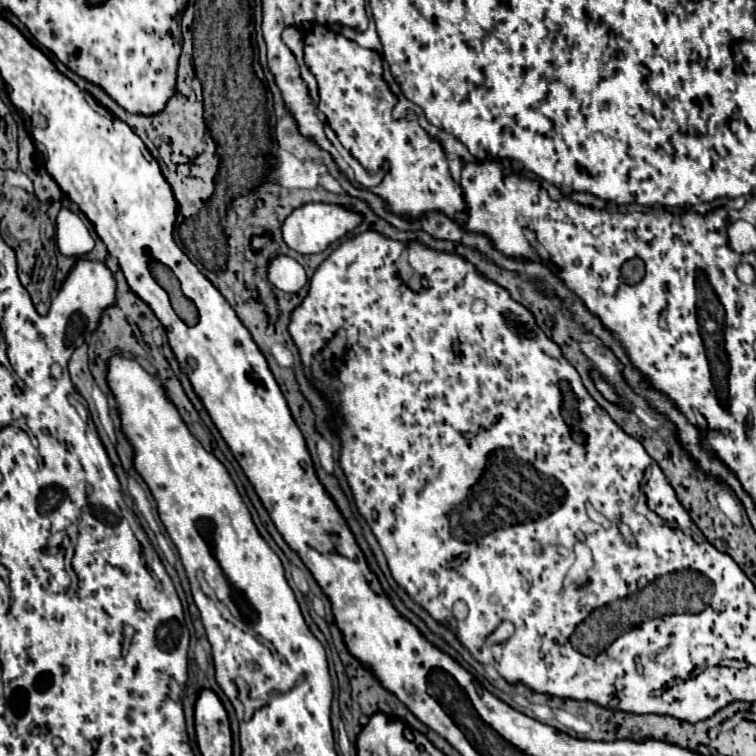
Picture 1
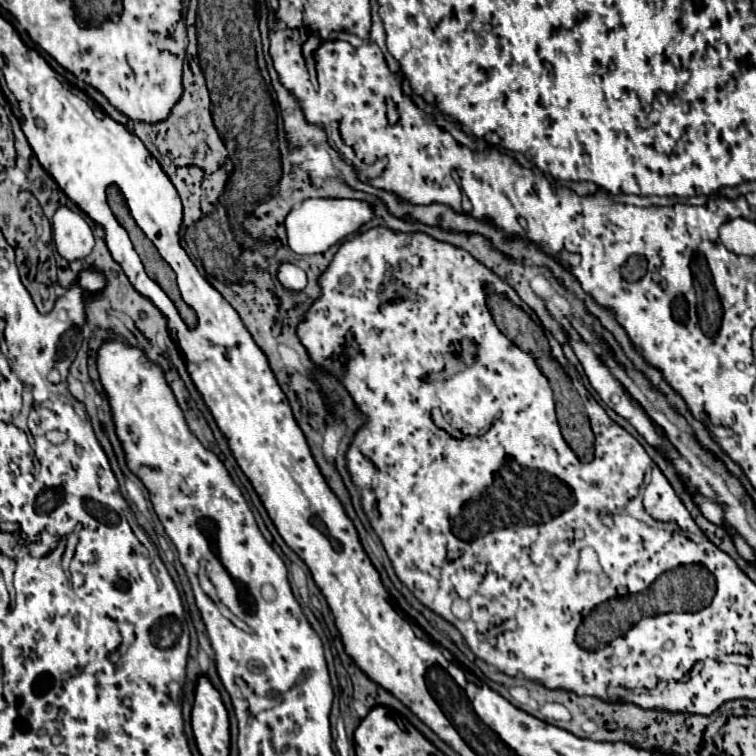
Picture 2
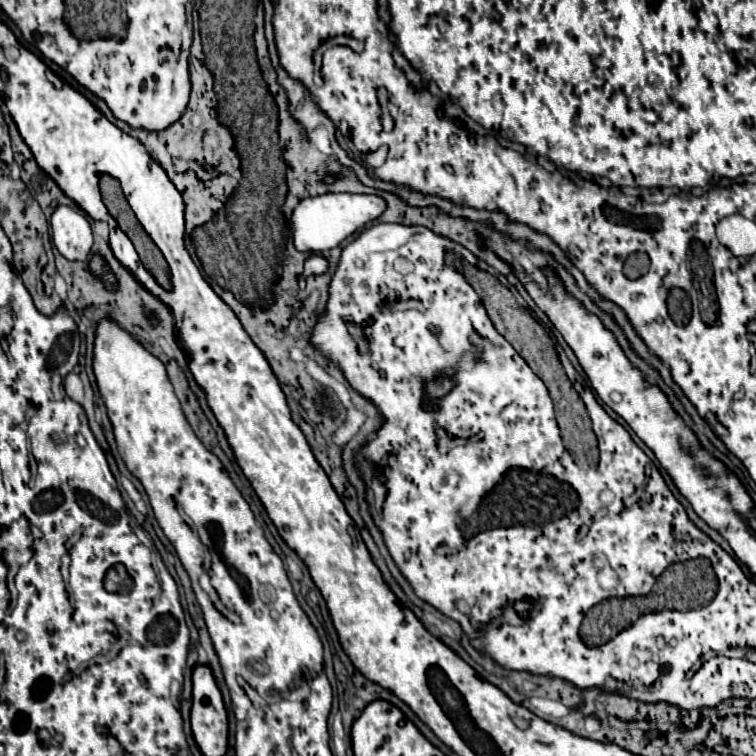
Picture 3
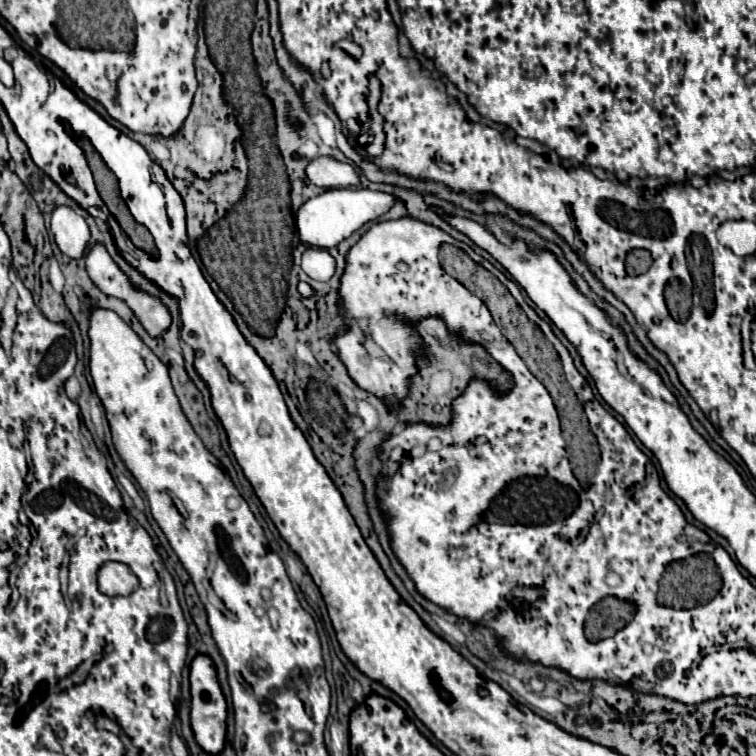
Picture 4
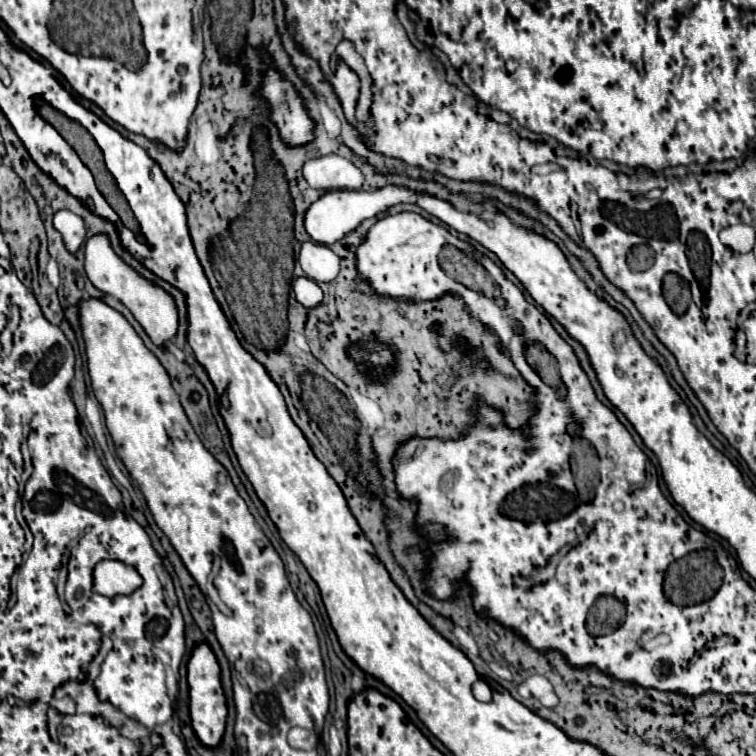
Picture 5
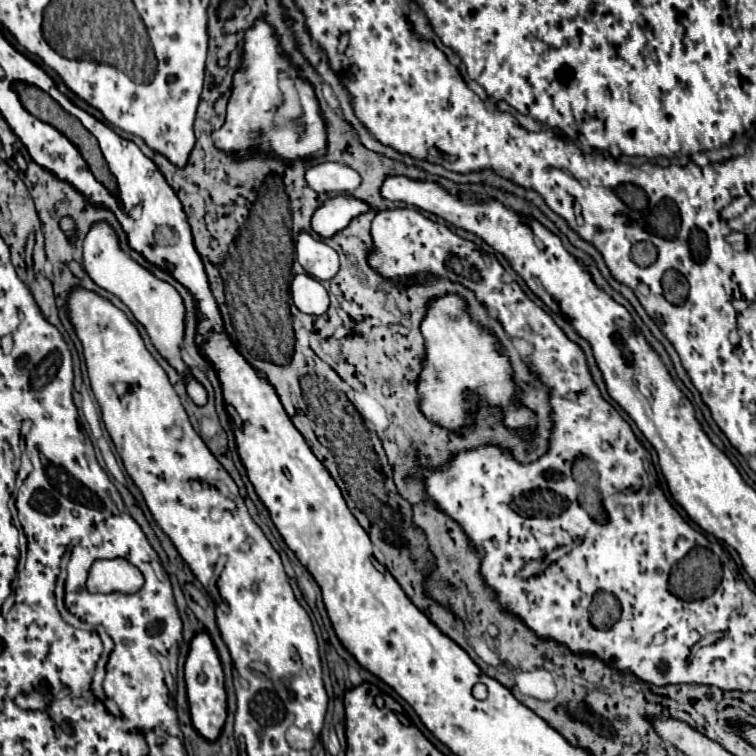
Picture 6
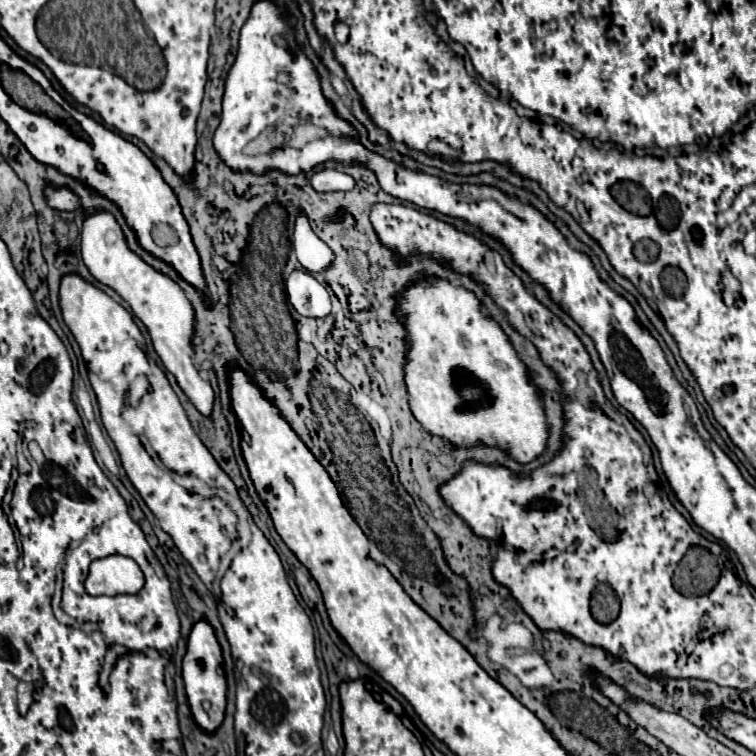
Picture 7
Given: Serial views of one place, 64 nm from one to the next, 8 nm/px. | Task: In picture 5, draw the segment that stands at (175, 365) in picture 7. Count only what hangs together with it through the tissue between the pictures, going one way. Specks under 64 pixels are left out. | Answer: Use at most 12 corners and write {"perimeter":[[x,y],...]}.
{"perimeter":[[86,242],[90,282],[118,298],[158,346],[176,336],[172,296],[110,248]]}

